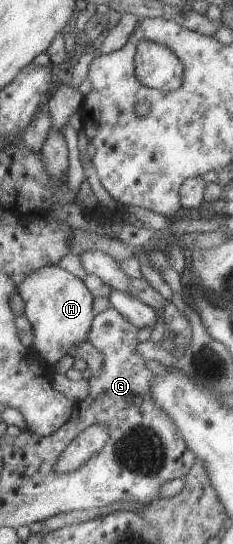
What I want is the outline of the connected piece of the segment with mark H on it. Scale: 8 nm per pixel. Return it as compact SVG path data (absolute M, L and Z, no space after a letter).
M59 265L46 266L29 273L20 282L19 294L25 302L25 314L34 324L36 339L33 349L49 369L68 354L72 346L88 340L96 317L93 312L95 298L82 278Z

